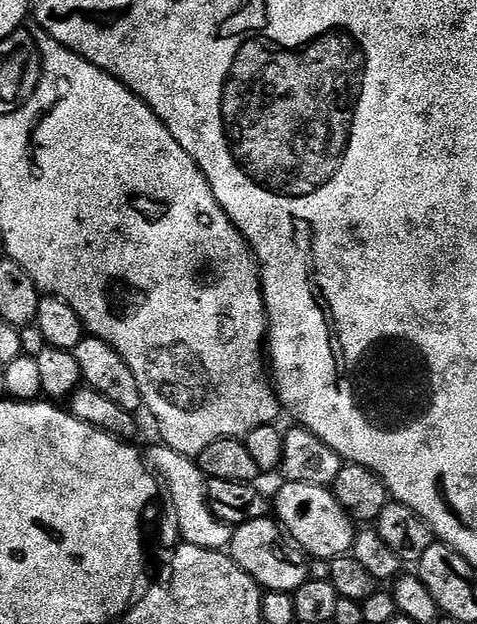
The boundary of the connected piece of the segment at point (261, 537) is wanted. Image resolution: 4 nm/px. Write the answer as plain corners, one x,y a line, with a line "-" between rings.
274,517
254,519
238,524
231,532
229,554
263,591
289,591
294,593
308,581
309,556
303,546
279,524

